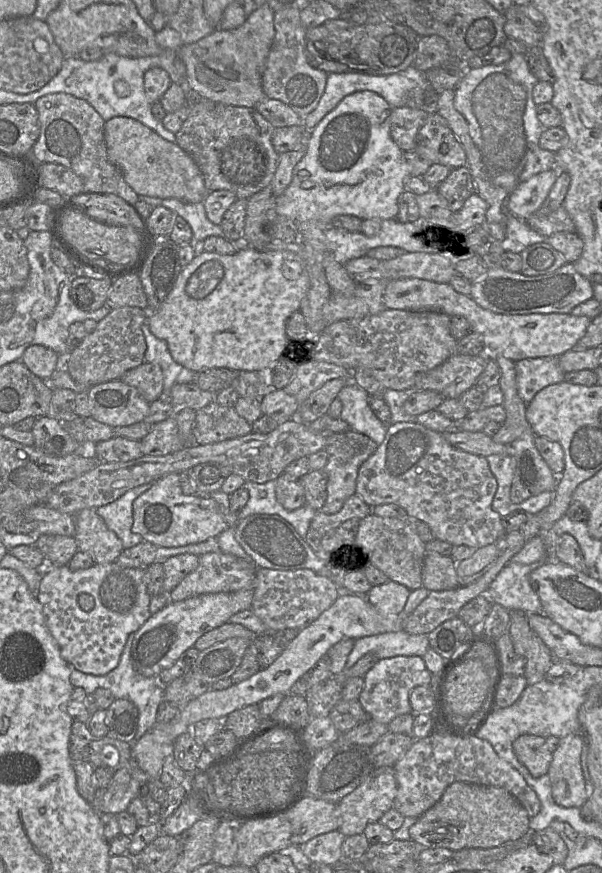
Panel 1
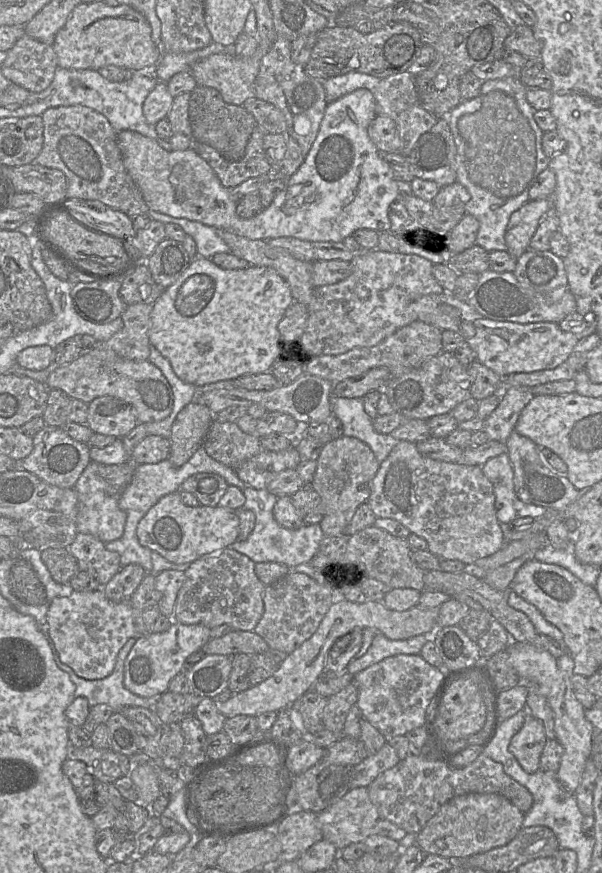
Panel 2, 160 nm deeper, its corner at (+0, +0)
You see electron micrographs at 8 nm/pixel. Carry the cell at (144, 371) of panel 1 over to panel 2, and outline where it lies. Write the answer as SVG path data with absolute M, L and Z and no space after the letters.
M92 348L83 352L67 365L56 368L45 383L48 389L59 389L71 399L79 399L87 404L97 397L112 396L129 404L139 423L158 422L167 418L174 404L170 383L161 370L146 361L132 361L121 358L110 349Z

